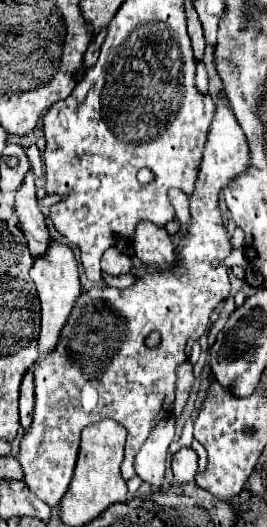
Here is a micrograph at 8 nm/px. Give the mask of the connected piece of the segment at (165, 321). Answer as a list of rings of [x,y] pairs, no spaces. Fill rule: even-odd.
[[[225,99],[217,101],[215,117],[209,127],[201,169],[197,175],[197,183],[193,195],[189,197],[191,203],[191,223],[189,229],[181,235],[177,251],[177,263],[171,269],[161,269],[157,273],[147,273],[143,279],[135,279],[135,283],[127,289],[113,289],[113,287],[91,287],[83,291],[67,317],[65,327],[61,329],[57,347],[35,361],[35,415],[31,427],[25,431],[21,439],[19,463],[25,471],[25,485],[47,505],[57,507],[61,497],[65,495],[73,465],[79,451],[79,435],[81,429],[89,423],[97,423],[101,419],[115,419],[127,429],[127,457],[121,465],[121,475],[129,481],[133,471],[133,461],[141,445],[151,435],[153,427],[161,419],[169,419],[173,413],[175,401],[175,369],[189,359],[193,343],[207,331],[209,317],[215,307],[227,299],[229,295],[229,273],[223,259],[231,253],[229,233],[223,225],[223,217],[219,211],[219,193],[229,183],[233,183],[241,173],[249,167],[249,147],[243,129],[239,127],[231,107]],[[217,259],[221,265],[217,269],[211,267],[211,261]],[[153,331],[161,333],[159,347],[147,347],[145,337]]]

